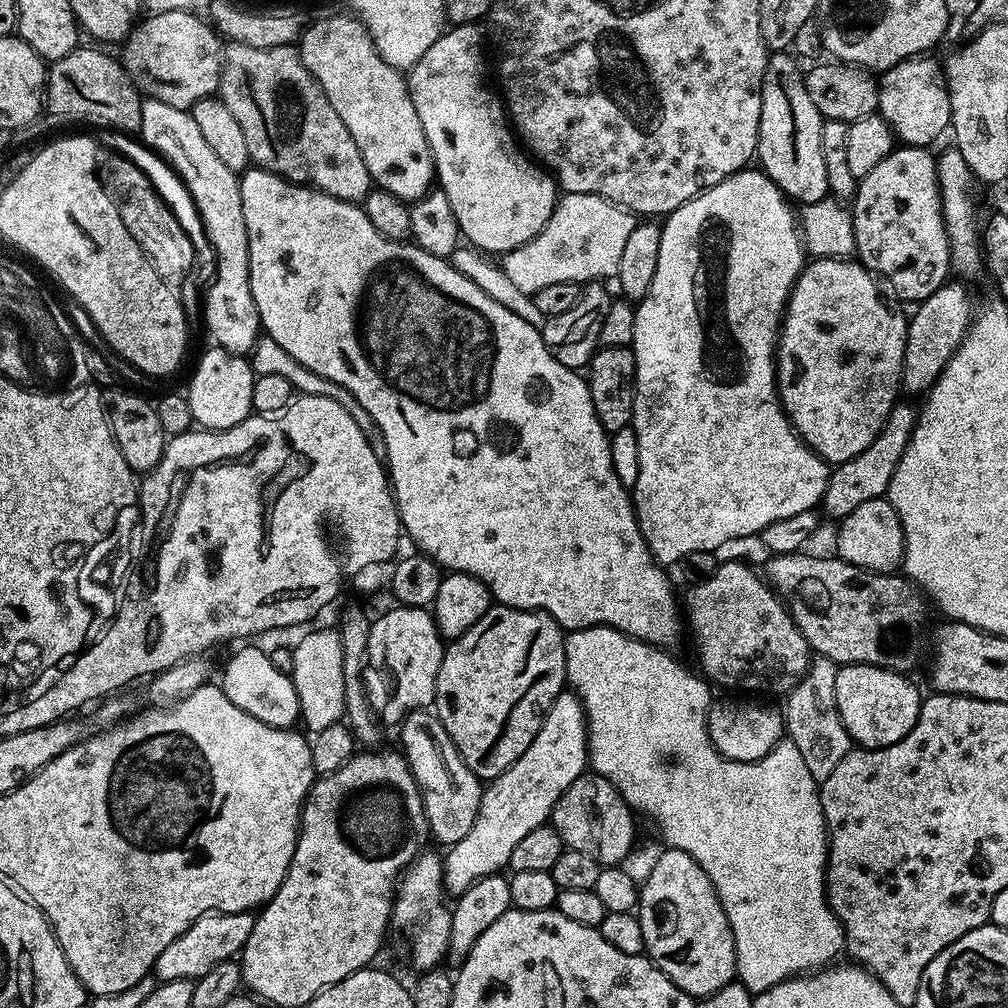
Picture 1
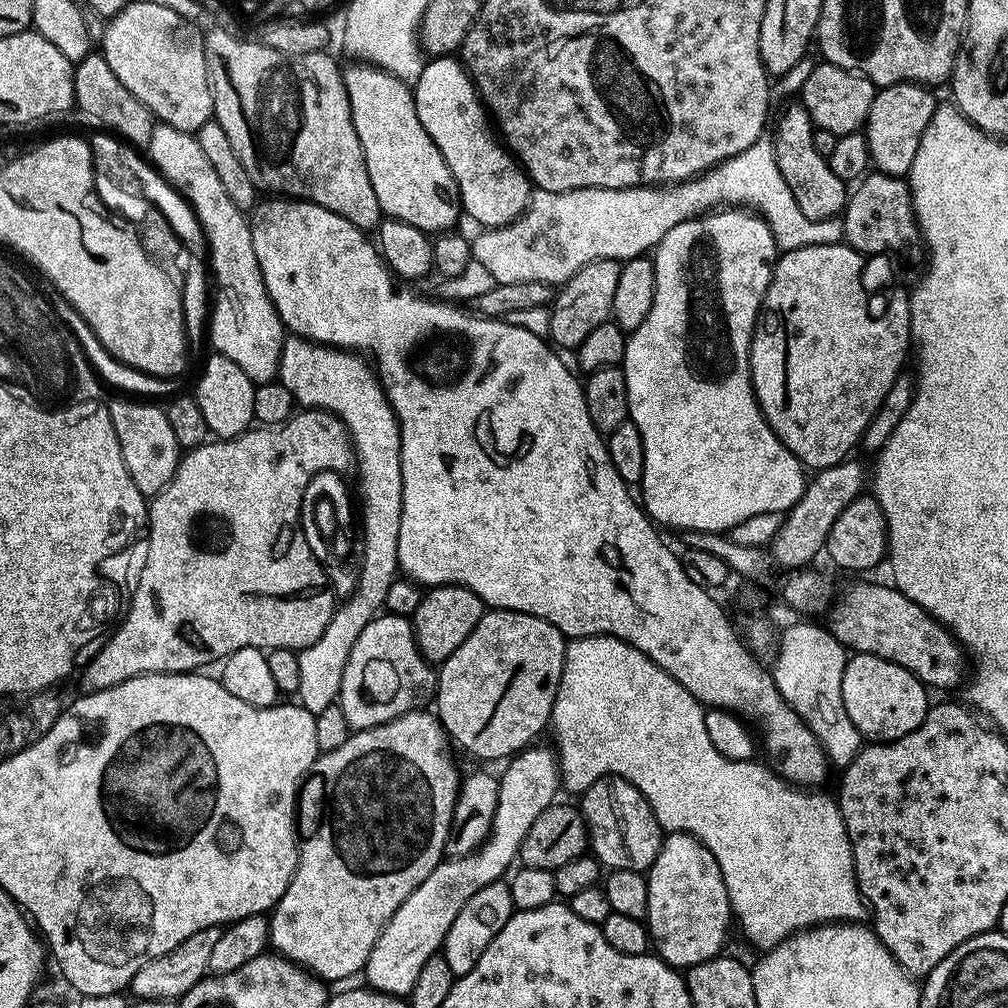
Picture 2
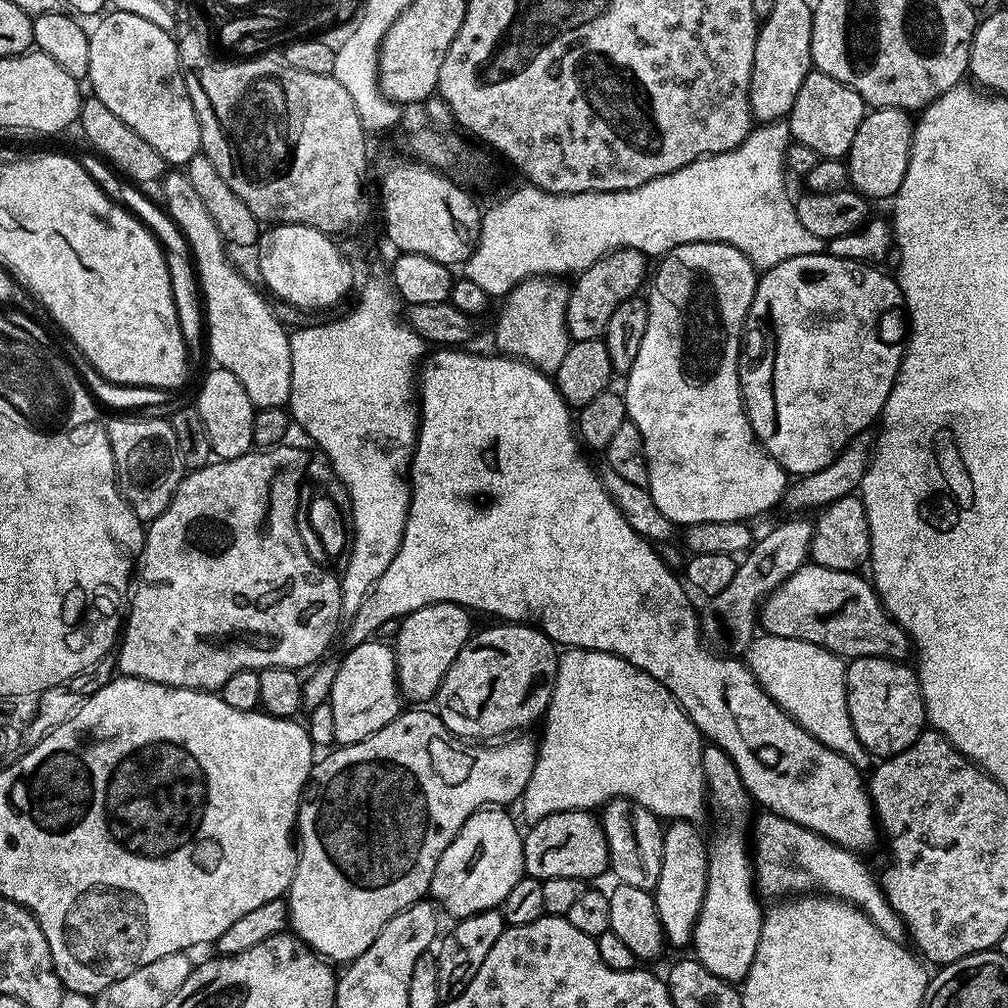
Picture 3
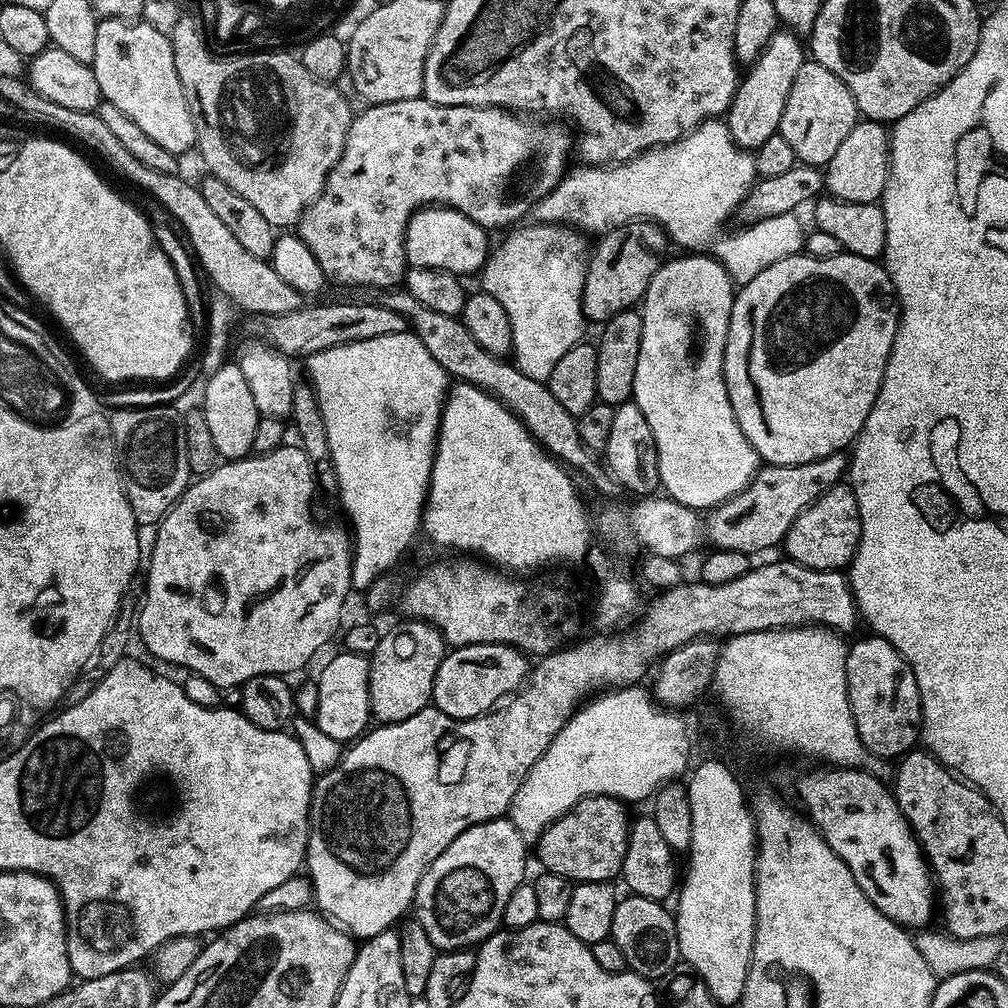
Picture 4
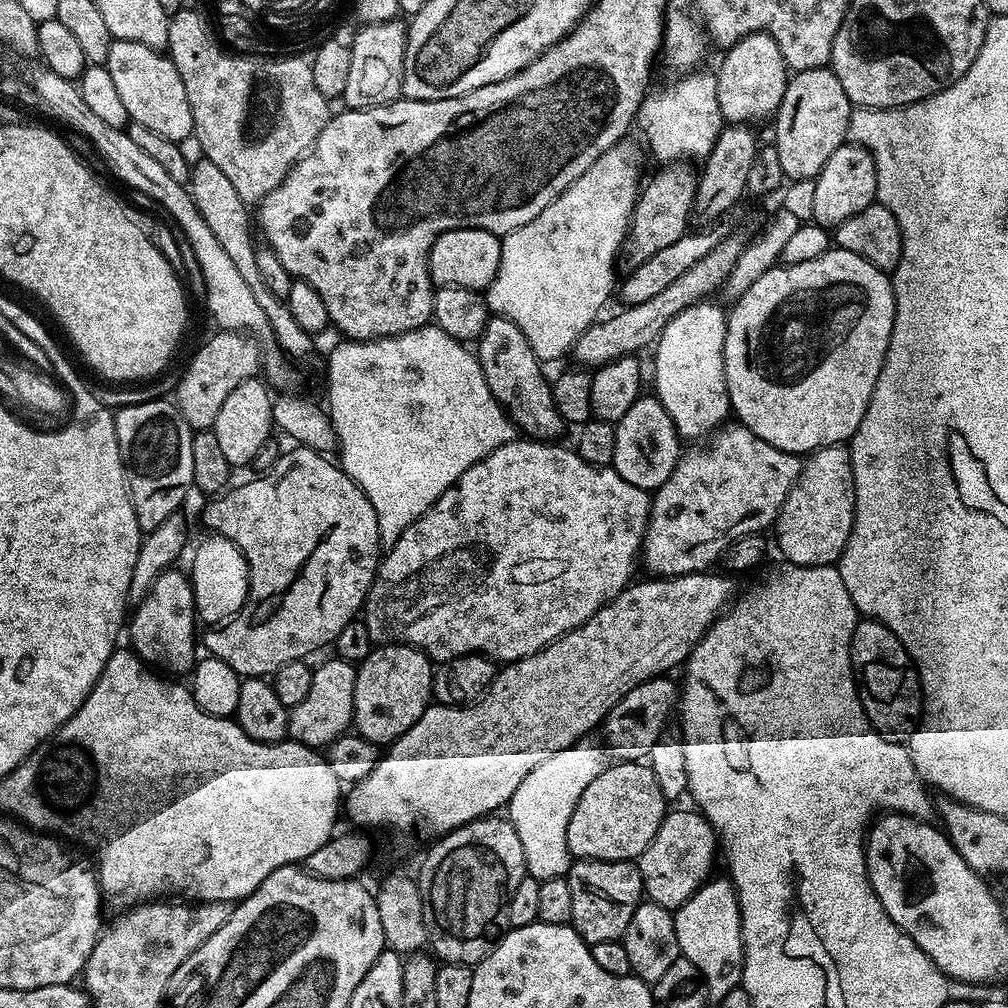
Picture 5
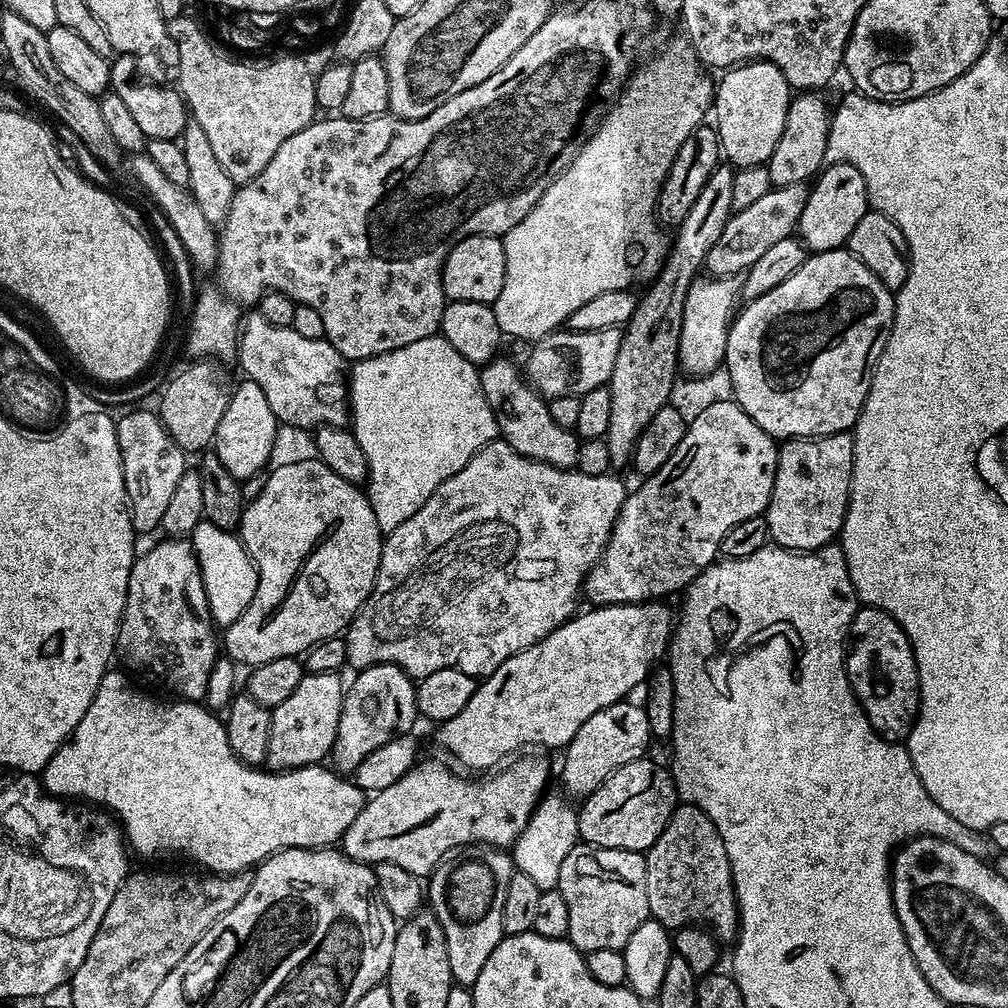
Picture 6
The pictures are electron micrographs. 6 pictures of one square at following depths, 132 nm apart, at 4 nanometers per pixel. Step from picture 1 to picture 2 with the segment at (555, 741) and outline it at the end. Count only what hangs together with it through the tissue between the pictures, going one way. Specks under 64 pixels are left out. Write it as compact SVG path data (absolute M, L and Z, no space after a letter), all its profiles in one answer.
M536 747L525 748L523 752L516 753L503 765L504 773L499 773L498 776L500 789L498 790L494 822L484 843L476 851L467 852L465 856L441 859L440 865L428 875L426 882L418 885L410 894L410 898L406 898L406 902L402 902L402 906L398 906L398 910L389 918L387 926L380 931L379 938L374 942L374 950L370 950L370 958L362 969L362 976L368 979L365 980L367 987L377 992L387 992L389 996L401 998L411 994L414 990L414 982L418 982L418 978L422 974L422 966L426 966L428 959L441 951L446 938L446 930L450 930L454 918L458 918L458 910L462 910L462 906L466 906L466 902L470 902L470 898L474 898L474 894L478 894L478 890L482 890L482 886L497 883L503 877L500 875L512 863L514 865L517 863L522 842L526 838L526 834L530 834L530 826L534 826L538 814L553 807L555 800L552 799L555 798L556 791L561 791L562 788L560 766L555 751L551 747Z

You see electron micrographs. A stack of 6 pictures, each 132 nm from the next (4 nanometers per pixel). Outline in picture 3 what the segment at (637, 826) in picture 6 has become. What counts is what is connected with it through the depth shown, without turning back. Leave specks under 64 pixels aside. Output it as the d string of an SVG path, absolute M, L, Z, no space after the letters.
M582 808L553 813L536 821L528 828L529 832L523 833L524 858L528 862L536 860L534 875L537 880L543 882L559 876L588 880L610 868L604 825L592 816L591 811Z

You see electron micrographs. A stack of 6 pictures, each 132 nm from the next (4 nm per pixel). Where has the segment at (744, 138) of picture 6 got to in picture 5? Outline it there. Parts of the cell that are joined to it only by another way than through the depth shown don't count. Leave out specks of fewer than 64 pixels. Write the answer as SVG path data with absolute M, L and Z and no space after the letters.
M755 32L746 38L742 38L737 44L727 49L720 60L720 69L715 69L717 80L718 105L721 114L724 115L728 124L747 124L756 126L759 120L771 121L780 108L782 98L786 94L786 86L790 79L788 63L782 58L782 50L778 50L778 42L769 32Z

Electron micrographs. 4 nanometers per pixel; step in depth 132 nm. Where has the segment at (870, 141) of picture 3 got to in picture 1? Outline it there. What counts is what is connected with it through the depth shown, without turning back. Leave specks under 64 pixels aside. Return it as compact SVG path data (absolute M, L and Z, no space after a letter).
M931 55L911 56L903 60L898 66L888 69L883 73L880 85L880 102L878 114L892 128L892 135L904 146L928 146L931 140L939 138L943 132L949 131L952 123L952 111L950 110L950 94L948 93L948 78L945 69L936 60L931 60Z

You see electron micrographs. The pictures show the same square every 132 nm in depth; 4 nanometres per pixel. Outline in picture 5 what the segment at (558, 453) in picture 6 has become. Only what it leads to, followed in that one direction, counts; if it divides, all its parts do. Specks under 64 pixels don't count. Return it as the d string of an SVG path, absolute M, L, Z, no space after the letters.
M489 315L486 326L482 330L480 339L475 341L474 355L480 361L480 369L486 378L486 386L490 386L493 398L507 412L512 423L525 437L541 442L552 442L563 434L566 429L566 421L560 417L560 411L556 408L556 403L552 397L552 386L549 377L544 377L542 361L536 357L534 350L530 350L530 342L526 342L526 334L510 322L510 318L505 316Z

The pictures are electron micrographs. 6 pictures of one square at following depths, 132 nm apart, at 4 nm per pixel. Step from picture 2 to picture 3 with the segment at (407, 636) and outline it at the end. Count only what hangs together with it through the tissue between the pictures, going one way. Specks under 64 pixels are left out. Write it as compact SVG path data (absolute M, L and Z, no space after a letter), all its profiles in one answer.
M373 638L362 641L343 654L344 661L339 661L330 689L332 727L340 724L340 737L335 739L340 746L364 740L382 730L382 726L402 711L402 697L396 683L396 653L389 645L387 648L380 638Z

